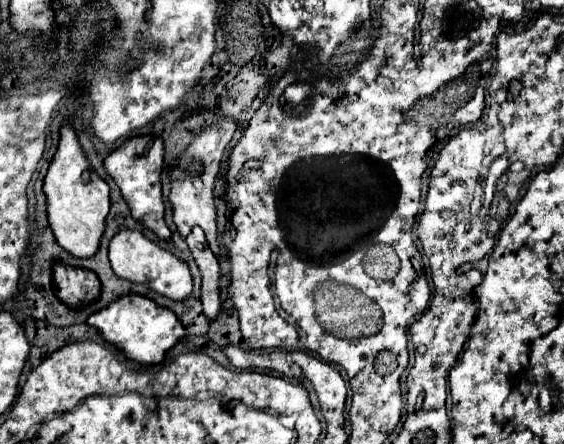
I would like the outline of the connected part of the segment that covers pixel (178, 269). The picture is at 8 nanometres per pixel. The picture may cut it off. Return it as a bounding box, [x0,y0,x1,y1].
[109,230,193,300]

